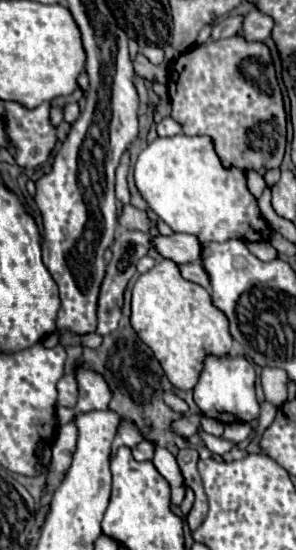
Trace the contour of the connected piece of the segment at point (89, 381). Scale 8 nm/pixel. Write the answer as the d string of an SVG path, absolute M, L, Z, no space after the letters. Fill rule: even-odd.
M78 366L76 382L78 382L78 404L74 408L57 407L57 418L74 418L84 410L106 410L108 408L112 392L100 372L88 366Z

